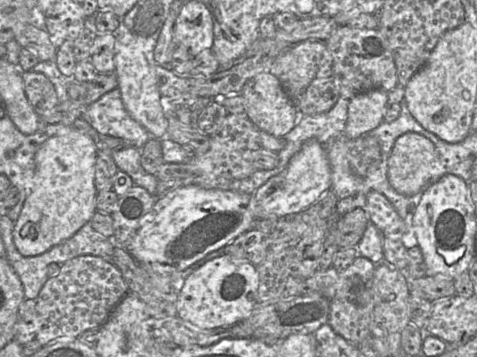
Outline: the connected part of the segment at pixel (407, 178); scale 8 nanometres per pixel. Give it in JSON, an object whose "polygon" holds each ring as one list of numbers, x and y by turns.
{"polygon":[[408,132,394,143,388,159,388,180,400,194,413,197,427,186,438,167,439,155,425,136]]}

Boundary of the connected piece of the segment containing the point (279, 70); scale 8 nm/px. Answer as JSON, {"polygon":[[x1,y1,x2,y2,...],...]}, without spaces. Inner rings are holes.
{"polygon":[[305,40,276,57,270,73,280,80,297,106,299,96,313,80,332,78,332,58,325,41]]}

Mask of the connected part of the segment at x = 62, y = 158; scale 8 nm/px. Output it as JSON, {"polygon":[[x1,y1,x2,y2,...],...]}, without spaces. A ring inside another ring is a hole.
{"polygon":[[73,128,64,135,47,139,35,154,35,174,33,188,24,202,21,213,13,229,13,241,23,256,35,256,48,251,53,246,72,237,85,224,89,223,97,211,95,186,95,166,98,147,87,133]]}

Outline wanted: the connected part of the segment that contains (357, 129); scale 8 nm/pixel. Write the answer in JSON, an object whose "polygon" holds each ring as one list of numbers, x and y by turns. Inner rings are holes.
{"polygon":[[374,89,356,94,349,100,344,136,356,140,371,133,383,121,388,92]]}

